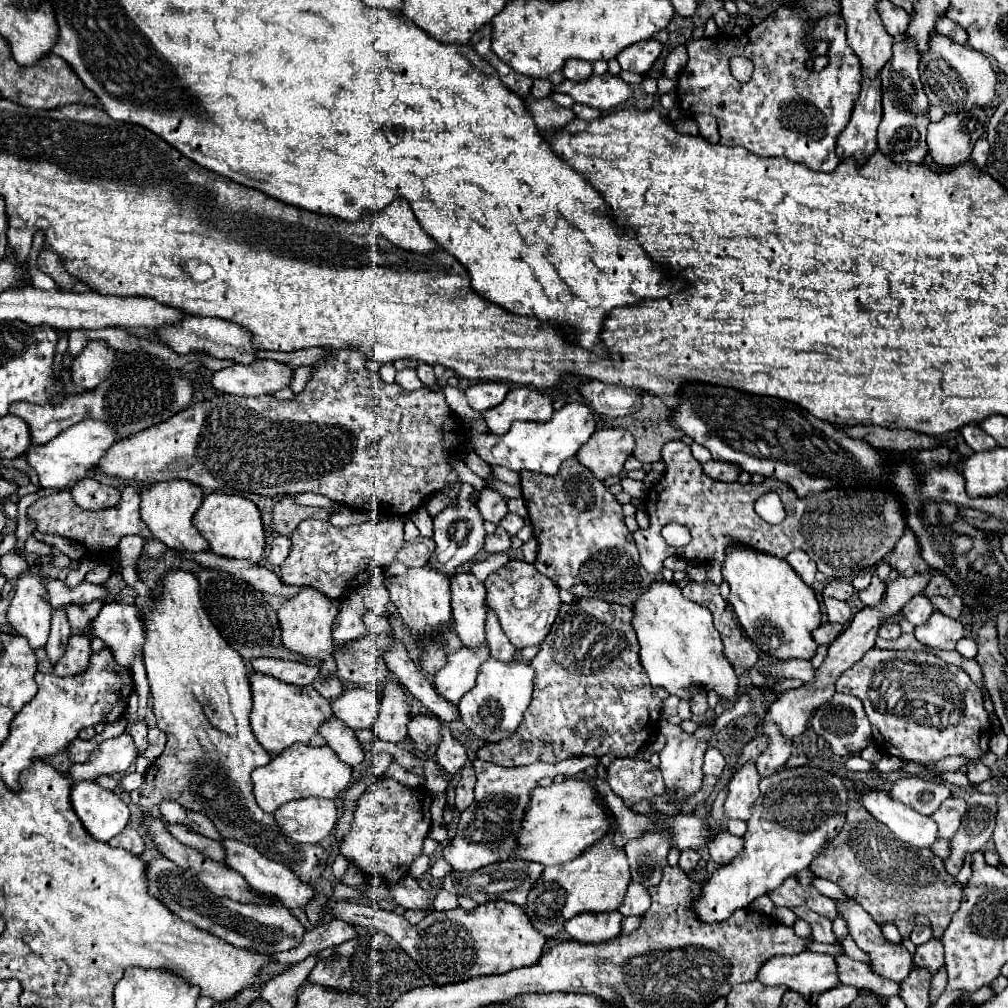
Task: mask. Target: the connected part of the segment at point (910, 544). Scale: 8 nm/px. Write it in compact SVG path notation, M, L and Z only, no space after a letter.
M906 529L902 539L898 539L894 551L888 557L892 569L896 569L900 575L914 575L914 573L926 573L930 567L928 563L920 557L918 541L916 535Z

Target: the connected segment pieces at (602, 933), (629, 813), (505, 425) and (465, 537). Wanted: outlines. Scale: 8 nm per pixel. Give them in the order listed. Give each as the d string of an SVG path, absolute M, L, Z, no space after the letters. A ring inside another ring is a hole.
M618 911L574 915L574 919L566 919L566 933L580 943L602 943L618 937L622 915Z
M590 767L585 770L585 774L590 778L591 783L604 796L607 805L617 818L618 835L616 835L616 845L624 847L630 839L636 839L638 833L644 833L648 827L648 821L644 815L636 815L634 811L624 806L621 798L616 796L608 784L597 776L596 770Z
M514 387L504 403L482 413L494 435L504 435L514 421L550 421L552 399L528 387Z
M458 501L456 505L444 509L442 513L438 513L434 517L434 543L436 549L430 557L430 565L446 575L452 575L456 571L456 567L464 565L468 559L472 559L482 547L484 547L484 519L480 517L476 505L472 505L470 501Z

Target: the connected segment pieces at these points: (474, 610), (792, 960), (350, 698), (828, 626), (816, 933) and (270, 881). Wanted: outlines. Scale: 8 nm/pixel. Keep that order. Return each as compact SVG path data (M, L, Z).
M460 571L450 579L452 591L452 615L456 619L456 633L466 647L478 647L484 643L486 621L486 591L484 585L468 571Z
M802 951L790 957L772 957L760 971L762 985L784 985L800 995L824 993L838 985L838 973L832 955Z
M346 689L338 699L330 701L338 719L352 729L370 729L380 713L380 697L368 689Z
M822 623L814 631L814 641L818 645L830 645L842 631L844 631L844 625L840 625L840 623Z
M794 907L792 911L794 911L794 915L796 915L798 919L804 919L804 921L810 923L814 941L830 943L830 945L838 945L834 933L832 933L832 923L830 923L826 917L822 917L822 915L818 915L818 913L810 911L808 907Z
M222 839L220 843L222 843L224 853L226 853L226 867L238 871L250 883L250 887L254 891L276 895L288 909L304 907L312 899L314 889L312 887L306 887L306 883L302 883L300 879L296 879L296 875L288 867L282 867L282 863L274 863L274 861L266 859L254 847L246 845L246 843L240 843L236 839Z

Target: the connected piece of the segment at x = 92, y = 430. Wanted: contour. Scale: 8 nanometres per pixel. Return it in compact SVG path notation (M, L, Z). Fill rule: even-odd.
M86 419L82 423L76 423L76 425L68 427L66 431L62 431L60 435L56 435L50 443L46 443L42 447L32 447L30 453L26 455L26 459L34 467L34 471L38 473L42 487L66 489L66 485L72 487L74 483L78 483L80 479L84 479L88 475L88 471L98 465L98 461L102 459L102 455L116 441L118 441L118 431L112 429L108 423Z

